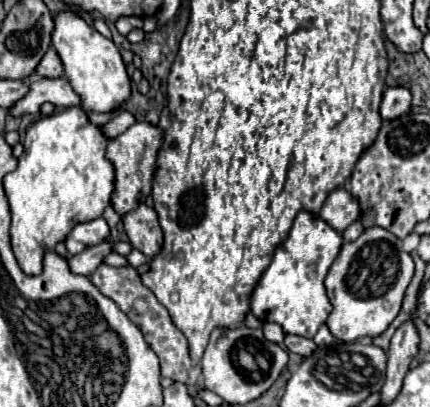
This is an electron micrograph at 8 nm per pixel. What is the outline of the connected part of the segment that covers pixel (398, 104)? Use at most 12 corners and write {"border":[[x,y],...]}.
{"border":[[386,88],[380,102],[382,120],[410,110],[406,88]]}

